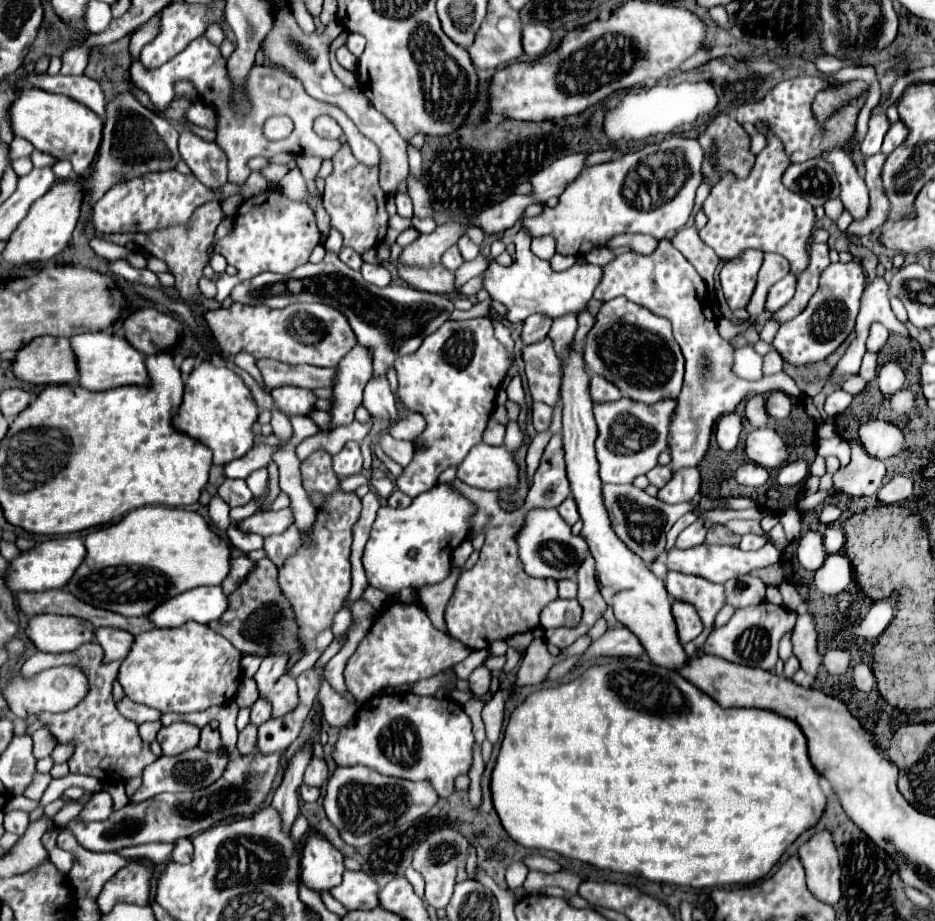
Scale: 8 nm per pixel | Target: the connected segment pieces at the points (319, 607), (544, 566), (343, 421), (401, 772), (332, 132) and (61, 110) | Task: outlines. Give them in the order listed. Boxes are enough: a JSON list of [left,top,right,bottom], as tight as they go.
[[278,451,360,653],[516,509,588,579],[332,345,372,425],[334,693,472,797],[314,117,342,139],[8,87,104,177]]

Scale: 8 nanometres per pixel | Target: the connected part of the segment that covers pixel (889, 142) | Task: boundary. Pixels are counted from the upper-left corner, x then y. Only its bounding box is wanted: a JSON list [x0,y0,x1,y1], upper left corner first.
[882,121,908,153]

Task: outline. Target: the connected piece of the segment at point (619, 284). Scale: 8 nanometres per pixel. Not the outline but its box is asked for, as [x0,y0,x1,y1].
[594,239,750,471]

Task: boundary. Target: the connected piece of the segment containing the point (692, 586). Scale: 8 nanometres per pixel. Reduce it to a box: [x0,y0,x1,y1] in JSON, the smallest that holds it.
[666,571,726,627]

